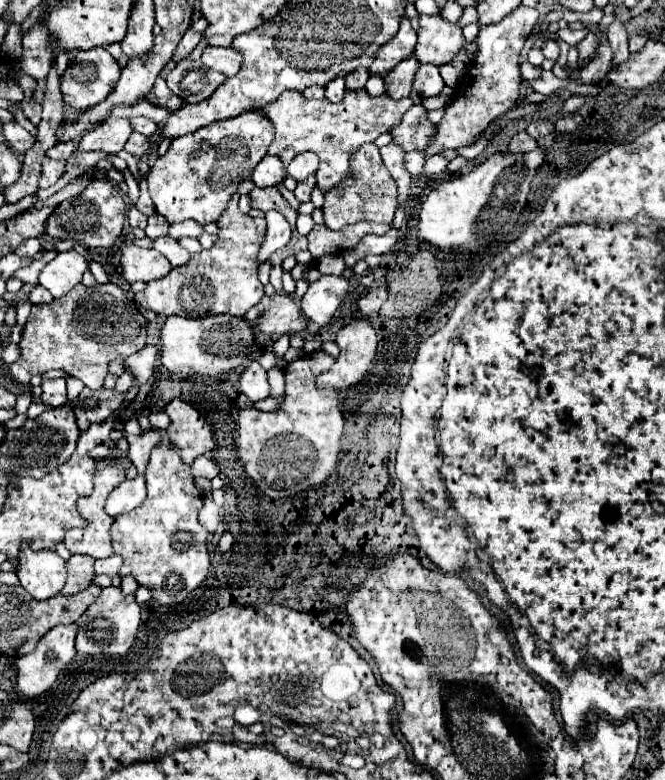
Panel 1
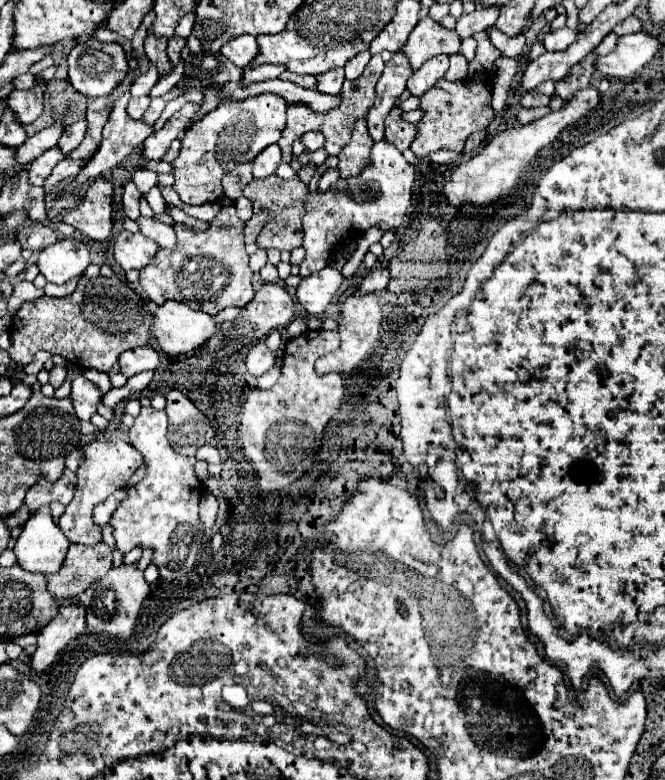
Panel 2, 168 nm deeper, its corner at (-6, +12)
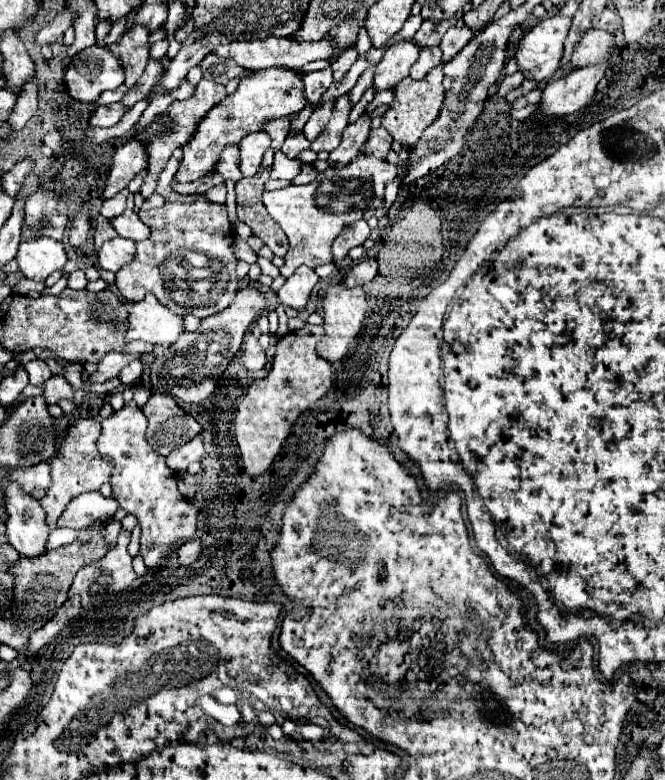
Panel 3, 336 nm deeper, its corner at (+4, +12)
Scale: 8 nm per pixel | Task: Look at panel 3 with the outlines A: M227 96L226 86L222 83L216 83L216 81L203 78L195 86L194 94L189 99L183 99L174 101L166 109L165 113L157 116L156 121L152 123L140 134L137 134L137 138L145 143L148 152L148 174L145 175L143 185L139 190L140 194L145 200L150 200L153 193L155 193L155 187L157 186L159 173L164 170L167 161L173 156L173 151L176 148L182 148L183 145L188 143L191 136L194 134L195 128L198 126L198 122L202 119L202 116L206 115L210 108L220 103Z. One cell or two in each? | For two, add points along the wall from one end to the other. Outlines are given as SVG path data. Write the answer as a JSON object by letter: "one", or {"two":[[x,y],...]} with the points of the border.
{"A":"one"}

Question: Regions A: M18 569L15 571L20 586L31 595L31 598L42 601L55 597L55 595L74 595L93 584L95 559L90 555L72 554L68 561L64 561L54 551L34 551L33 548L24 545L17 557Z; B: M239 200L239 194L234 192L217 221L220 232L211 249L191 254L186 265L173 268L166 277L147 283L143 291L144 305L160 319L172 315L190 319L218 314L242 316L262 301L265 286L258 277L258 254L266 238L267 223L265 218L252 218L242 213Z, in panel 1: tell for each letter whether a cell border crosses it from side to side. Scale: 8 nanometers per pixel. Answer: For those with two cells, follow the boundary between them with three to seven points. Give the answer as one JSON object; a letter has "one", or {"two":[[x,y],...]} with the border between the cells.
{"A":{"two":[[67,561],[65,563],[66,578],[59,591],[60,593]]},"B":"one"}

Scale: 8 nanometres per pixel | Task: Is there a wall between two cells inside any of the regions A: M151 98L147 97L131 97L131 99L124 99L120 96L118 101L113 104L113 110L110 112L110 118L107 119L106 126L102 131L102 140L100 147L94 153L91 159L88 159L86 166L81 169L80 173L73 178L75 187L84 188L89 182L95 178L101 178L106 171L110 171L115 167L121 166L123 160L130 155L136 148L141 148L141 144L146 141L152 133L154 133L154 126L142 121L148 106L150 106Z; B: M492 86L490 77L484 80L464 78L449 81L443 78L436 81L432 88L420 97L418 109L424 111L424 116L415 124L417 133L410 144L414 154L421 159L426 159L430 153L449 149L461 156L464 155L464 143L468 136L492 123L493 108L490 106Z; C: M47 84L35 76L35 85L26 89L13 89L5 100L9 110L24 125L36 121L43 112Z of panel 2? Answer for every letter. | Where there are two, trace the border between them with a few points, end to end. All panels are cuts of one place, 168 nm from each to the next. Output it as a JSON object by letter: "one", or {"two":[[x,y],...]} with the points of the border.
{"A":{"two":[[129,100],[125,111],[133,118],[141,120]]},"B":"one","C":"one"}

